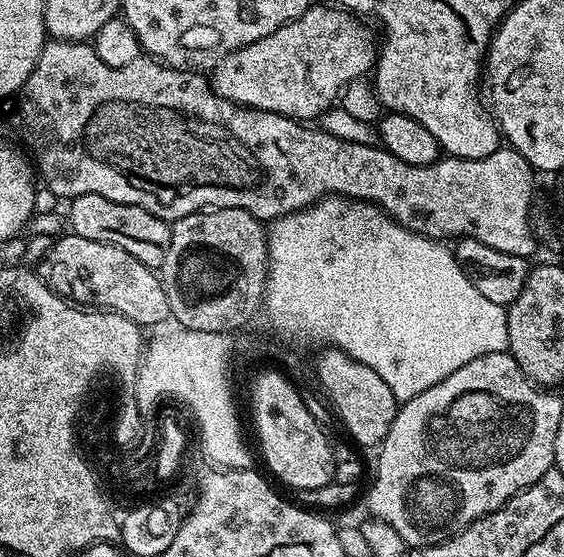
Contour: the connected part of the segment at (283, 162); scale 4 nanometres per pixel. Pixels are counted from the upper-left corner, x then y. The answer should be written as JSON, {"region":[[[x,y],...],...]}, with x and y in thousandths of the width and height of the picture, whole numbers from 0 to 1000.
{"region":[[[85,74],[76,79],[76,93],[66,110],[66,117],[59,124],[59,131],[51,131],[51,138],[44,145],[39,163],[32,165],[30,180],[34,178],[34,235],[41,241],[44,255],[55,262],[53,276],[59,280],[60,291],[66,294],[67,312],[83,327],[83,336],[98,350],[106,350],[113,361],[133,357],[138,350],[177,350],[193,361],[207,361],[222,368],[243,368],[250,375],[257,375],[264,382],[271,382],[278,390],[309,397],[321,390],[335,390],[351,379],[365,379],[385,372],[418,372],[420,375],[434,375],[443,386],[461,397],[486,397],[496,393],[502,386],[516,386],[521,379],[537,379],[543,372],[555,372],[567,357],[578,357],[583,350],[608,350],[613,357],[642,357],[645,364],[663,364],[665,370],[674,372],[679,381],[691,386],[693,391],[713,404],[723,408],[732,418],[741,422],[759,422],[762,429],[784,431],[785,422],[807,422],[814,429],[844,429],[853,433],[853,440],[867,440],[867,447],[881,447],[888,454],[902,454],[904,458],[926,458],[929,461],[941,461],[949,451],[949,434],[952,424],[945,413],[945,395],[941,397],[941,348],[949,343],[950,309],[938,296],[938,289],[931,289],[931,282],[924,282],[924,275],[917,275],[904,260],[887,262],[885,269],[867,275],[867,282],[853,282],[851,285],[803,285],[798,282],[780,282],[768,296],[725,296],[718,289],[711,289],[704,282],[697,282],[697,275],[681,271],[677,262],[660,260],[658,257],[628,257],[617,250],[599,250],[594,242],[587,242],[582,235],[574,235],[571,226],[546,224],[543,219],[532,217],[512,208],[493,206],[488,201],[459,199],[456,194],[431,192],[427,187],[410,185],[399,174],[387,172],[374,156],[369,136],[365,133],[351,135],[349,129],[339,127],[346,124],[326,124],[309,117],[298,117],[280,106],[266,102],[250,102],[243,110],[229,110],[229,117],[220,120],[195,120],[186,117],[186,110],[179,110],[179,102],[172,102],[167,83],[154,74]]]}

